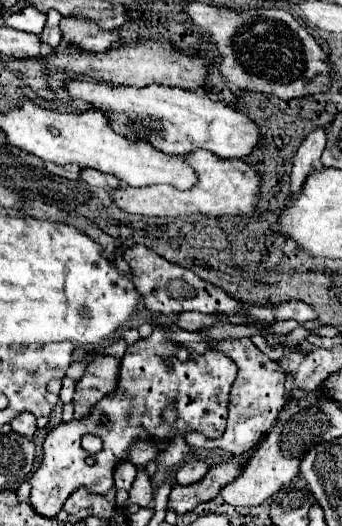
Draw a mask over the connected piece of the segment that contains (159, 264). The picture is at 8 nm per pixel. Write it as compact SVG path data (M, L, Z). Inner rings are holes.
M141 244L127 248L123 258L131 266L135 274L135 284L139 286L139 294L143 294L143 304L149 310L161 312L161 314L181 314L187 310L197 310L205 314L225 314L233 324L245 324L245 318L243 318L245 310L241 308L241 304L229 294L225 294L223 290L203 282L197 274L191 274L191 270L183 270L181 266L167 262L165 258L161 258L159 254L155 254L153 250ZM171 280L173 280L173 288L167 288Z

